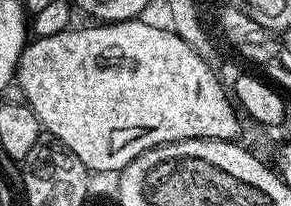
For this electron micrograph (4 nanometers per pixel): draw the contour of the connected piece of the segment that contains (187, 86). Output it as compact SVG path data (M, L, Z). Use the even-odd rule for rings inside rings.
M123 20L121 22L108 22L105 24L90 24L83 30L69 28L47 38L35 37L22 51L22 59L18 61L16 81L24 88L26 105L36 112L36 116L42 122L43 131L51 138L58 138L72 151L86 166L87 171L115 170L121 172L128 163L136 160L144 151L157 146L163 146L169 142L183 142L189 138L215 138L221 142L229 142L237 139L239 111L228 93L227 87L222 86L221 80L214 74L212 68L204 64L204 60L180 38L164 27L160 27L153 21L141 22L139 20Z

